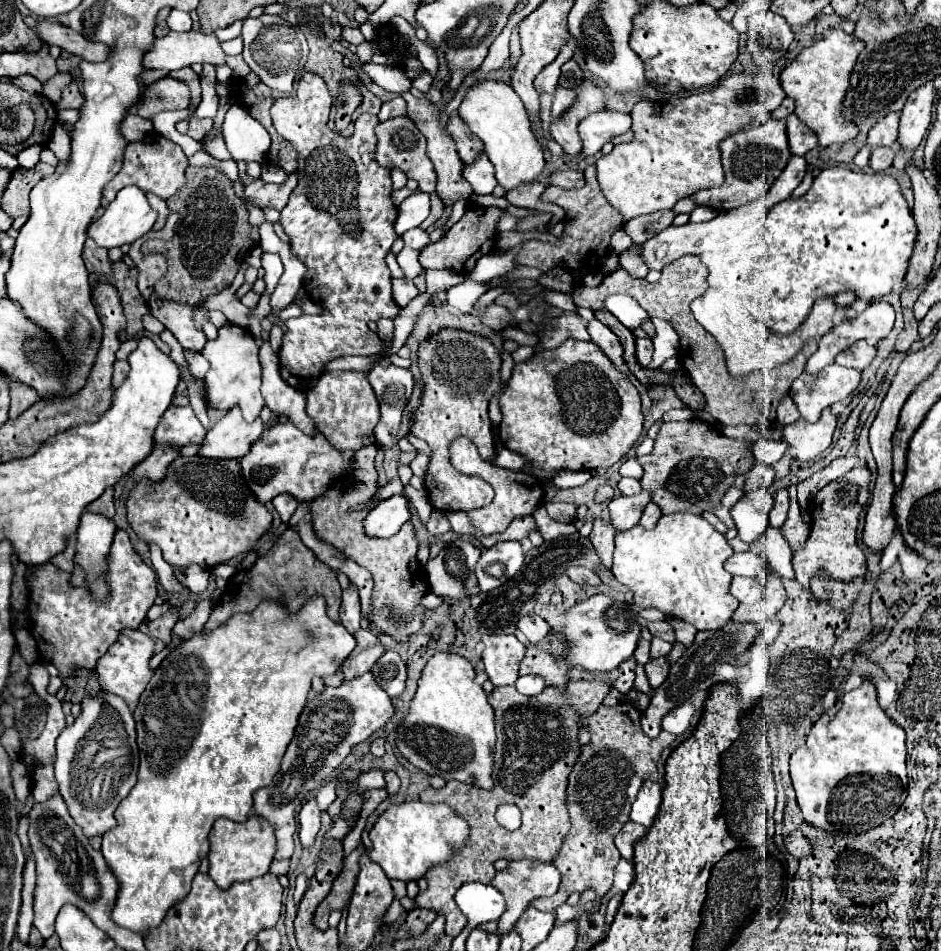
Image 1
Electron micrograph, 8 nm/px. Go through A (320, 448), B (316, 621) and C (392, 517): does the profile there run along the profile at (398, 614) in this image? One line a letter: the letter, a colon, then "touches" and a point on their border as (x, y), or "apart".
A: touches (324, 491)
B: apart
C: touches (377, 536)

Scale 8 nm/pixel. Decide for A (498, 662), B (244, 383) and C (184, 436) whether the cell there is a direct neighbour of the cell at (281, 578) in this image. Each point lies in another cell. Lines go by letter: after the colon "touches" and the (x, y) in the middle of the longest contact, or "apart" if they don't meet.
A: apart
B: apart
C: apart

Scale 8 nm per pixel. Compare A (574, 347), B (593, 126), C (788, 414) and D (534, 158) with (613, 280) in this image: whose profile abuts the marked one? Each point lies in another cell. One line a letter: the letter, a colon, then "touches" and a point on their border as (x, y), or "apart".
A: apart
B: apart
C: touches (776, 413)
D: apart

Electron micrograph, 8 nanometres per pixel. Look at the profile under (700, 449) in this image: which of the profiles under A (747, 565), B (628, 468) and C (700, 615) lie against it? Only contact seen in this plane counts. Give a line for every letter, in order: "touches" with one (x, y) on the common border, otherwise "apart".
A: apart
B: touches (641, 467)
C: touches (683, 511)

